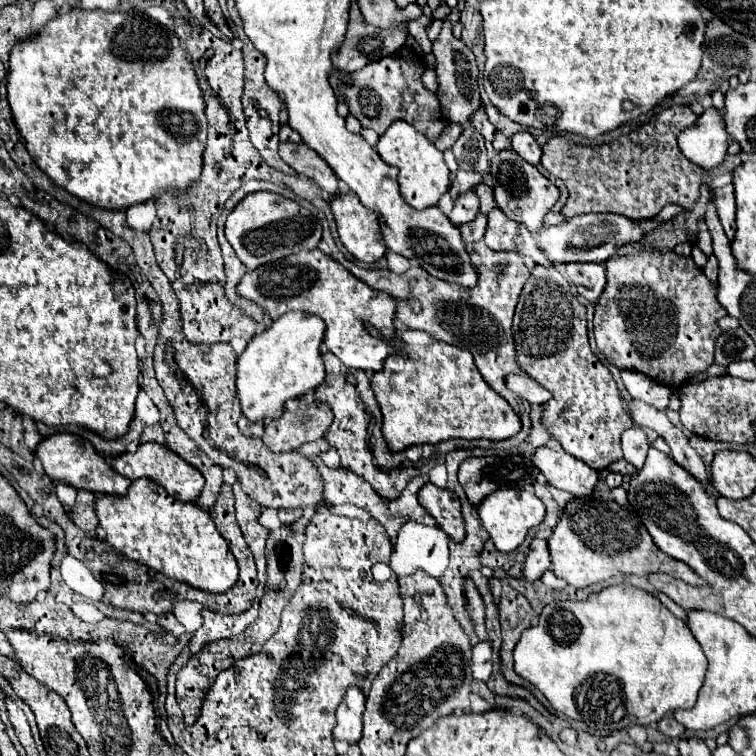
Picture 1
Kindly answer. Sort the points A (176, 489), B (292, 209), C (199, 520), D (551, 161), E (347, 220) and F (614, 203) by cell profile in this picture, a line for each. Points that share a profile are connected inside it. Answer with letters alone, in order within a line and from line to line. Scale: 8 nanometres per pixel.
A
B
C
D F
E

